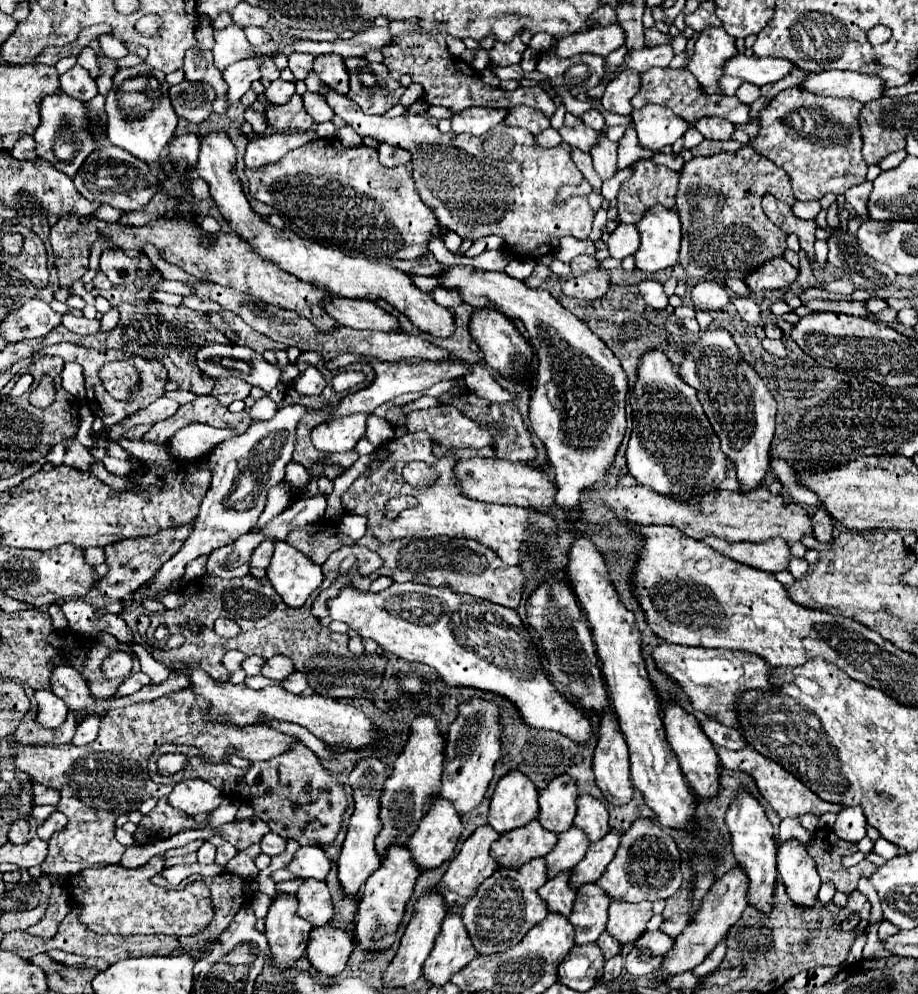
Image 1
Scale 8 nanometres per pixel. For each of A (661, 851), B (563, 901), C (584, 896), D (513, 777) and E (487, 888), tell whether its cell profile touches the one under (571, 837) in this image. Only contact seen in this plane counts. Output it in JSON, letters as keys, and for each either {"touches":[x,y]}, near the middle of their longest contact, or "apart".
{"A":"apart","B":{"touches":[559,872]},"C":"apart","D":"apart","E":{"touches":[547,866]}}

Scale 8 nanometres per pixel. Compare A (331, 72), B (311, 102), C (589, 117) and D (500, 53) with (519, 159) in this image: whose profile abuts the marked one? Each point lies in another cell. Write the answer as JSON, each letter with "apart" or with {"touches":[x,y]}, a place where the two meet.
{"A":{"touches":[335,89]},"B":{"touches":[327,103]},"C":"apart","D":"apart"}

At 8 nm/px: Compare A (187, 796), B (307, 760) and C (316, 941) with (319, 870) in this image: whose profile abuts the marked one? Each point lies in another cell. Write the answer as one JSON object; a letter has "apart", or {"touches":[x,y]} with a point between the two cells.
{"A":"apart","B":{"touches":[311,844]},"C":"apart"}

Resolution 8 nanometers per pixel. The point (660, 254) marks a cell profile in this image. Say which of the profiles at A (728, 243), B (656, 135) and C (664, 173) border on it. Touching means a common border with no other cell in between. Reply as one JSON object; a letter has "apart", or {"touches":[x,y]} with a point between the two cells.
{"A":{"touches":[681,232]},"B":"apart","C":{"touches":[654,206]}}

